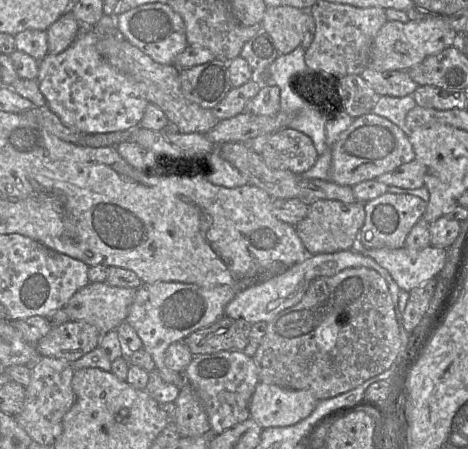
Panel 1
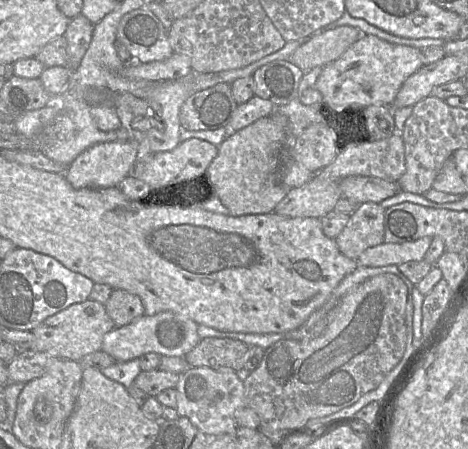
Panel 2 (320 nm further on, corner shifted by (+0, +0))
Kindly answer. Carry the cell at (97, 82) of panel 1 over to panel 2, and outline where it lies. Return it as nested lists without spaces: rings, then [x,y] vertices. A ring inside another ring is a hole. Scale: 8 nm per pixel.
[[[140,139],[128,141],[113,141],[95,144],[80,153],[66,168],[65,177],[75,189],[117,187],[132,170],[137,161],[137,151]]]

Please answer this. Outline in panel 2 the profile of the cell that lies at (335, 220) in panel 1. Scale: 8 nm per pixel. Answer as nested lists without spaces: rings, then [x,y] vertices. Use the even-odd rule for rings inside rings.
[[[380,203],[360,204],[335,238],[340,252],[350,259],[357,260],[366,249],[385,242],[384,212],[385,209]]]

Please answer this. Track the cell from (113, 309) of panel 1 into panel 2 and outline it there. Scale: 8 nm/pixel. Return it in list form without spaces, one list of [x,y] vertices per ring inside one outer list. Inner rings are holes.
[[[87,299],[46,318],[32,331],[34,335],[30,350],[44,352],[56,359],[80,362],[86,355],[99,351],[104,335],[114,328],[105,305]]]

